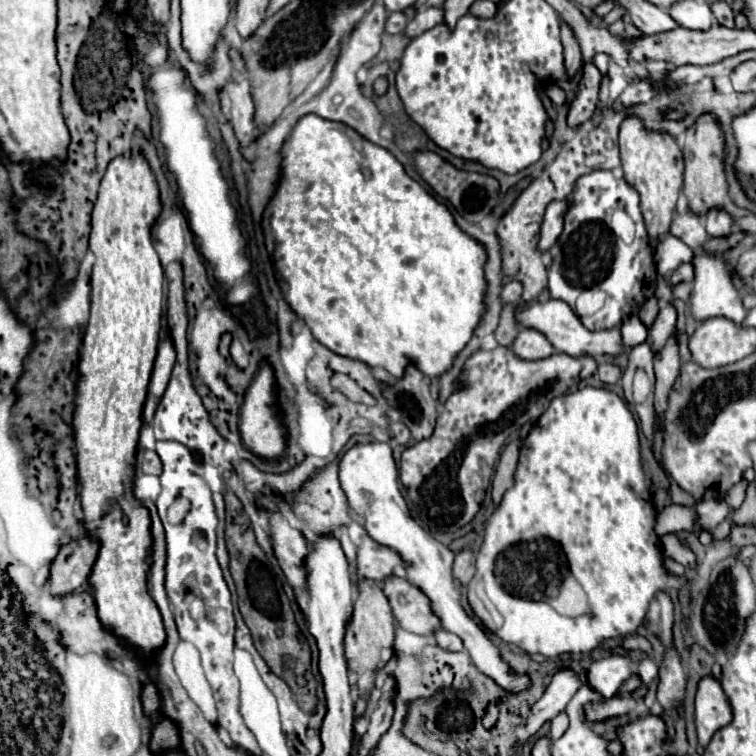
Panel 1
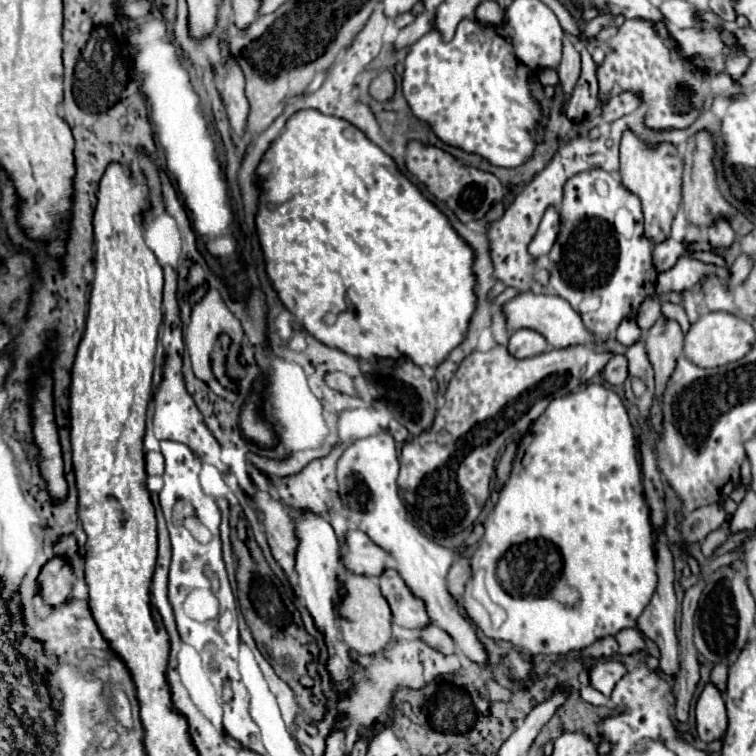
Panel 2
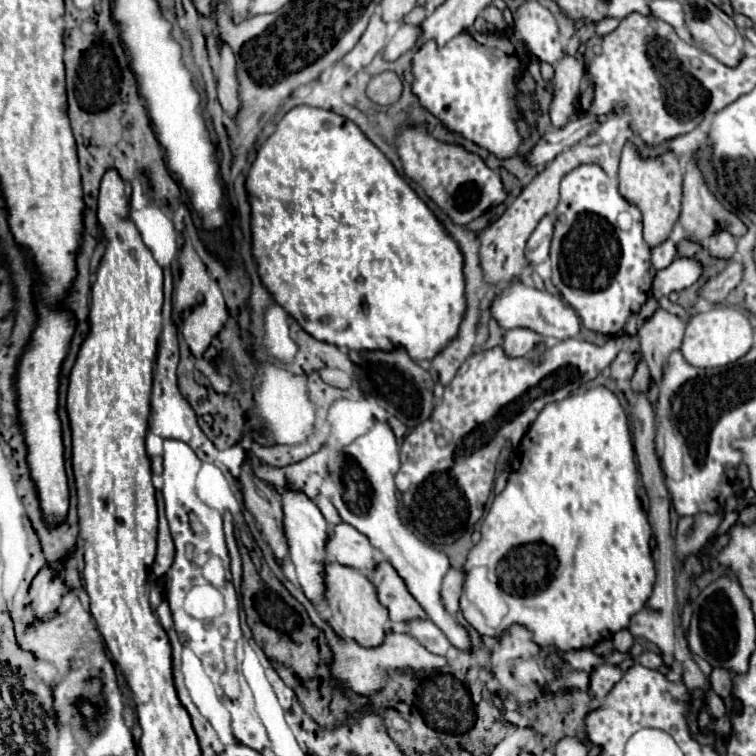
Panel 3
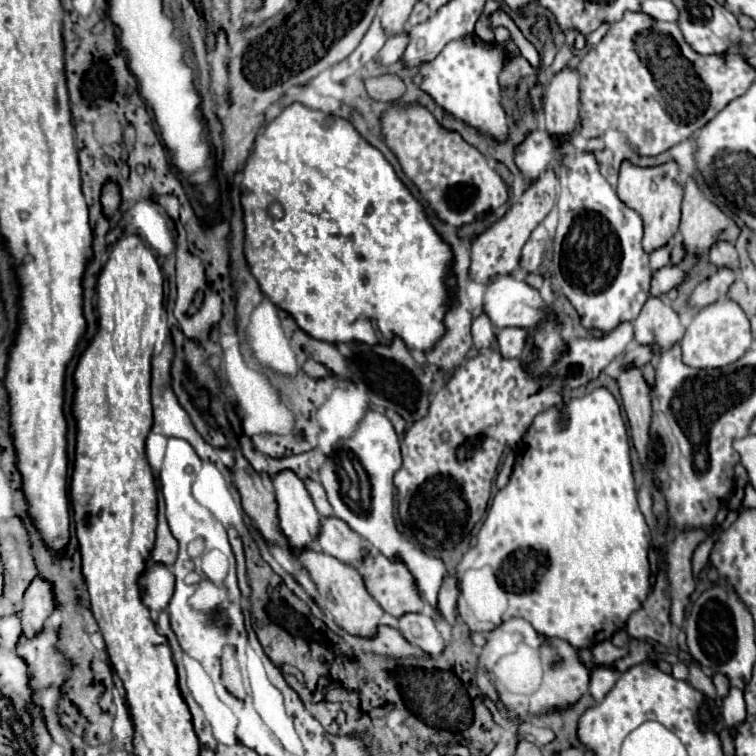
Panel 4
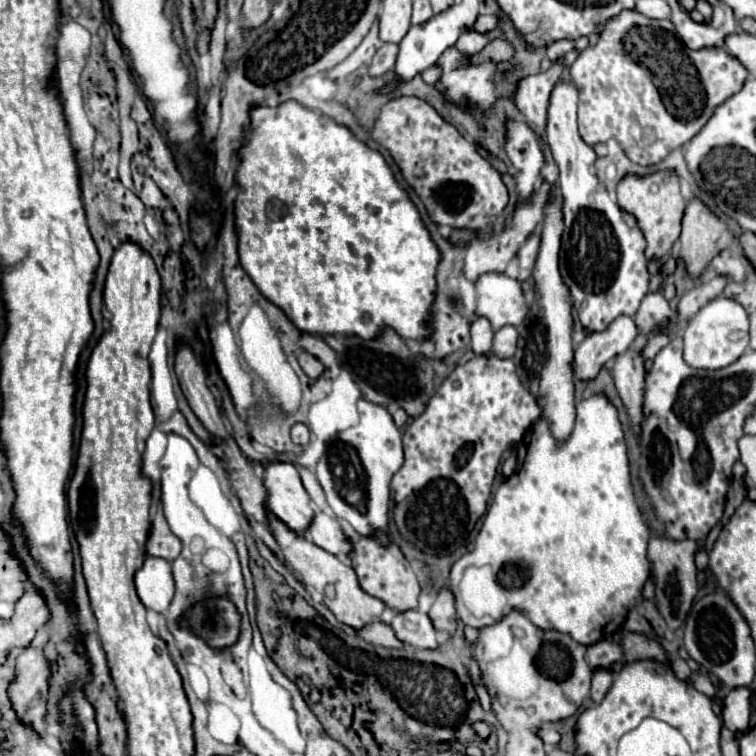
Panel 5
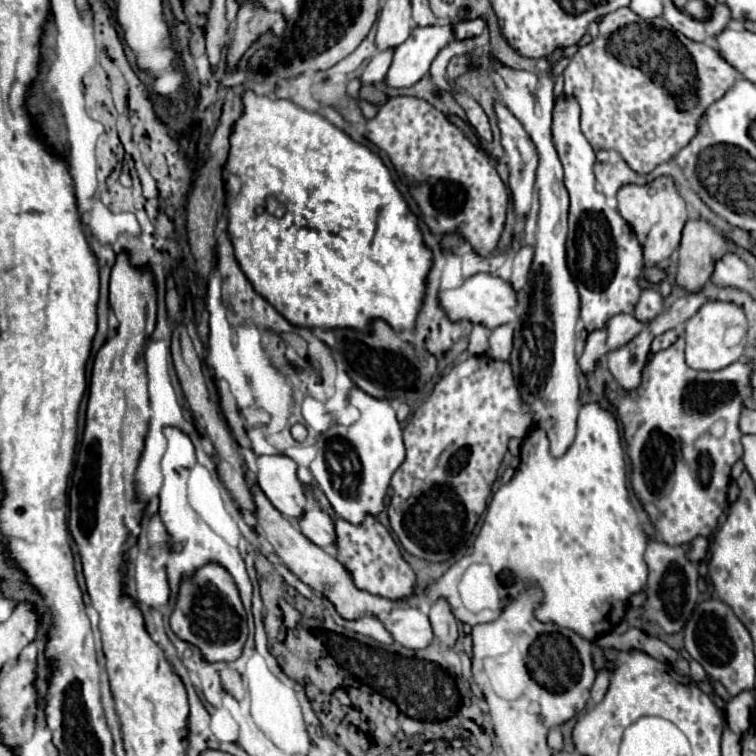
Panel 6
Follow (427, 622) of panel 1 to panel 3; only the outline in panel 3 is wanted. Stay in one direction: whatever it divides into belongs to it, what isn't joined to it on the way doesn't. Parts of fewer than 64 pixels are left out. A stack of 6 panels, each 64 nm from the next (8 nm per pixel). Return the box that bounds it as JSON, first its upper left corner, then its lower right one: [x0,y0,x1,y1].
[370,562,426,622]

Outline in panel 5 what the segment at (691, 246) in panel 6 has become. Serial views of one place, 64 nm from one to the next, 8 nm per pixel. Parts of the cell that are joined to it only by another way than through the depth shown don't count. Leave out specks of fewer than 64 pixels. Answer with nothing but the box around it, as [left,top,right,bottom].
[680,200,734,280]

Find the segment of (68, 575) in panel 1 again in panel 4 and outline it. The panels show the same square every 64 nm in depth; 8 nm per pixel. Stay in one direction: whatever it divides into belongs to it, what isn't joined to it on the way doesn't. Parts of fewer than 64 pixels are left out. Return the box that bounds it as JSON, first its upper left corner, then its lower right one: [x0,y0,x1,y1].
[20,578,54,638]

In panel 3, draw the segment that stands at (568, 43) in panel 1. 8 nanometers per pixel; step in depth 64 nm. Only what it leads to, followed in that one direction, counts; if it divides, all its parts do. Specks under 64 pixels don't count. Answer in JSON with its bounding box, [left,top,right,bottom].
[548,56,582,128]

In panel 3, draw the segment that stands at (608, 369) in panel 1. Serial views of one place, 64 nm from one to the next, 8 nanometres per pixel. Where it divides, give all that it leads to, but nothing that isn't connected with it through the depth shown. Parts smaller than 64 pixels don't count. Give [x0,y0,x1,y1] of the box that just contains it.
[610,350,642,380]

